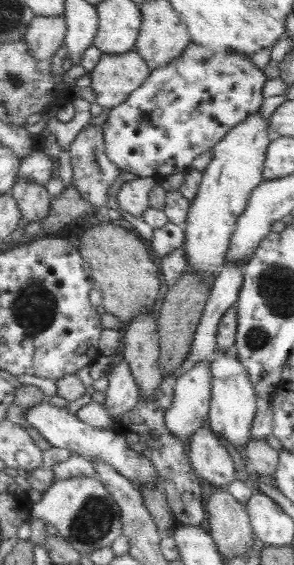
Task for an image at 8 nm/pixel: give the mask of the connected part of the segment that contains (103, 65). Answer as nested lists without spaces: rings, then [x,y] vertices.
[[[136,50],[124,54],[103,53],[89,73],[95,102],[111,109],[122,105],[151,77],[151,67]]]

